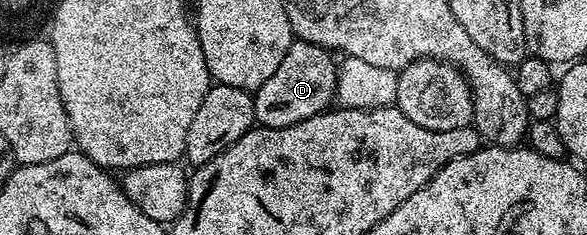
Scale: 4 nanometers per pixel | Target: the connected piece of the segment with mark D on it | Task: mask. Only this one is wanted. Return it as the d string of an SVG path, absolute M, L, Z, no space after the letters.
M300 39L294 40L292 47L283 55L283 63L275 70L275 75L263 83L253 93L253 119L258 126L267 129L278 129L279 127L291 127L303 119L311 119L315 115L324 113L330 108L335 97L337 87L337 66L338 62L333 61L334 54L328 49L319 47L315 43L307 43Z

